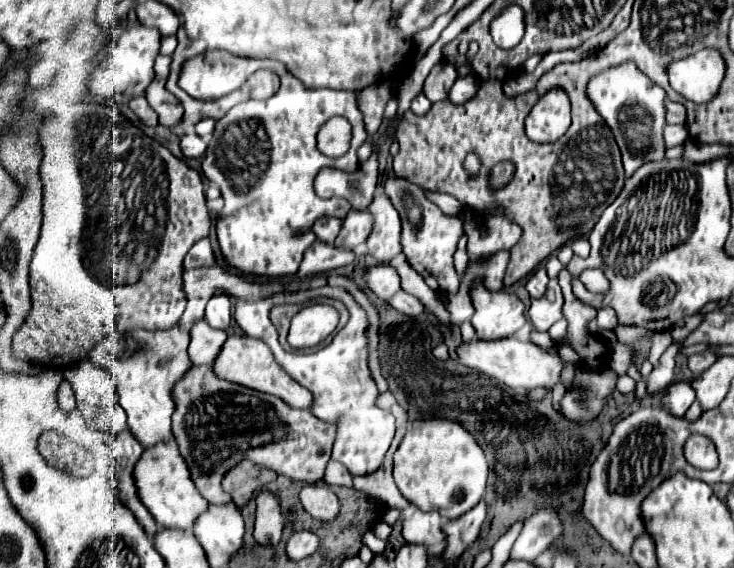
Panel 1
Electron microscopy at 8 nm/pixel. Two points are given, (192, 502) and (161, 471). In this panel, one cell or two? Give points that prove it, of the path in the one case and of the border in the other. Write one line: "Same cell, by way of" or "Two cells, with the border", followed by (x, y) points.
Same cell, by way of (180, 482)

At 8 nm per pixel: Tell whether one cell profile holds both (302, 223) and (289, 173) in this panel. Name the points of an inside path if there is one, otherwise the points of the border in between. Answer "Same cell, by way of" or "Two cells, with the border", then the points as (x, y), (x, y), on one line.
Same cell, by way of (283, 209), (278, 175)

